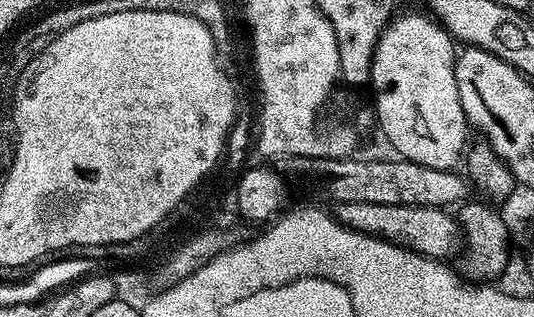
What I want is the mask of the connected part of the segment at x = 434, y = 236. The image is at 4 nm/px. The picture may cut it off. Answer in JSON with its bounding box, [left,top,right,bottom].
[337,202,463,261]

